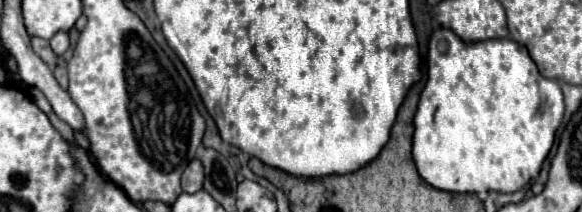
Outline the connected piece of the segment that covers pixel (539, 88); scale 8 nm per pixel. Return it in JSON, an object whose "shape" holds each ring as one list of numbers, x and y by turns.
{"shape":[[439,27,429,39,427,83,419,95,413,117,413,161,419,175,441,191,513,193,529,179,537,177,541,163,549,155,555,131,563,119,563,93,557,81,543,77,529,59,525,47,511,39,487,39,467,43,451,29]]}

